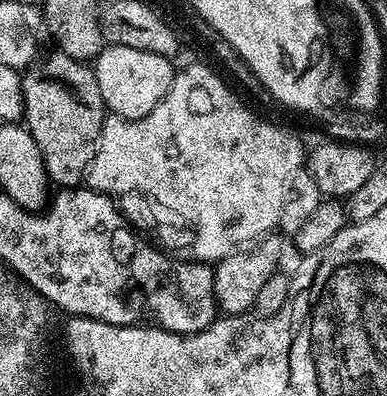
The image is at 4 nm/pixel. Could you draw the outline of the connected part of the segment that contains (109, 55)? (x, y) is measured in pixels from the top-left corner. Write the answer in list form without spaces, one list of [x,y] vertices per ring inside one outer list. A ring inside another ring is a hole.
[[[106,44],[95,59],[97,86],[106,110],[112,116],[128,121],[143,119],[167,95],[175,76],[174,62],[151,51],[139,51],[135,47]]]

